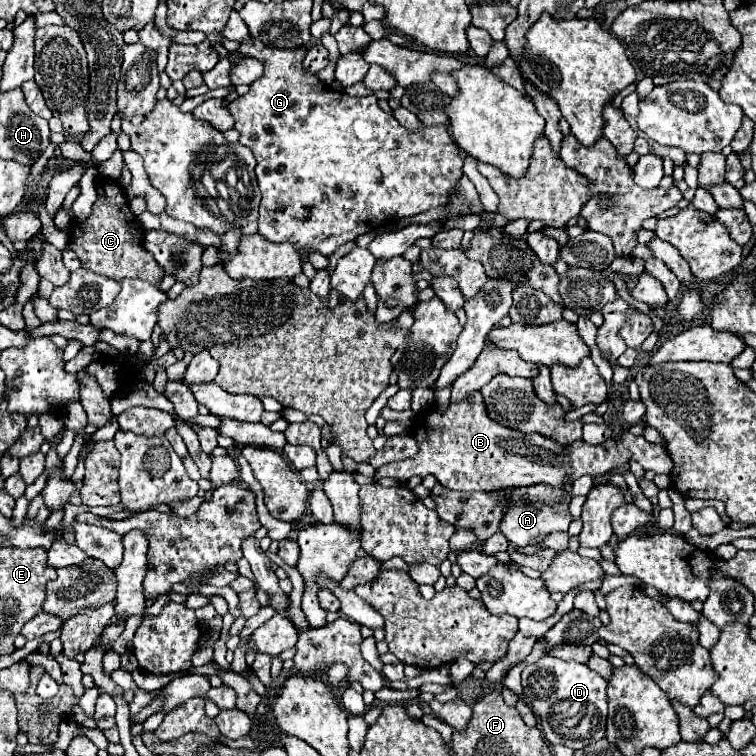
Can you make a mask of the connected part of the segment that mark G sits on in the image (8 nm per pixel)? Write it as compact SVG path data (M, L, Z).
M245 40L239 48L239 54L257 54L259 60L265 62L265 72L263 76L251 84L251 90L247 92L247 96L239 96L237 100L233 100L229 104L229 112L235 118L235 130L239 130L239 142L247 148L251 148L257 166L255 166L255 174L257 174L257 182L261 188L261 206L259 206L259 234L269 240L269 242L289 242L293 246L297 246L301 252L309 252L309 250L317 250L323 256L331 256L339 246L355 240L357 236L365 234L365 232L379 232L381 228L387 228L391 224L395 224L401 218L407 216L415 216L421 214L429 208L435 206L443 206L449 202L449 198L453 196L453 188L457 188L457 182L461 180L463 172L463 160L457 156L459 146L453 142L453 138L449 136L445 126L435 126L435 128L423 128L421 132L409 132L405 128L401 128L401 124L397 124L397 120L393 120L391 114L383 112L379 108L379 98L377 96L363 96L363 98L353 98L349 94L337 92L331 86L323 84L317 76L309 74L303 70L301 62L305 58L305 48L297 48L297 50L277 50L277 48L269 48L265 46L261 40Z

